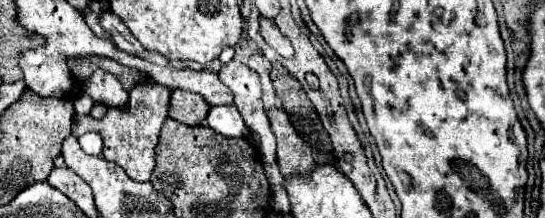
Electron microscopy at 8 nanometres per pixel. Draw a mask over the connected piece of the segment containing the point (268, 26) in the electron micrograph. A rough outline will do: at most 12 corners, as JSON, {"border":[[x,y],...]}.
{"border":[[260,17],[264,41],[282,57],[292,57],[290,41],[278,31],[274,21]]}

